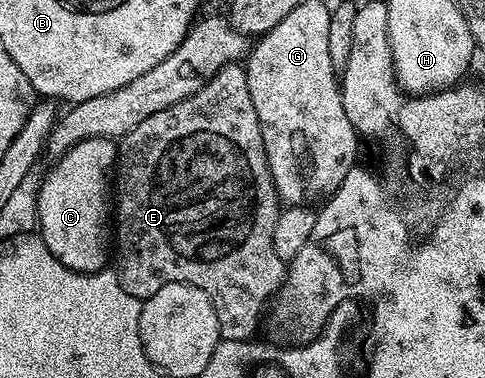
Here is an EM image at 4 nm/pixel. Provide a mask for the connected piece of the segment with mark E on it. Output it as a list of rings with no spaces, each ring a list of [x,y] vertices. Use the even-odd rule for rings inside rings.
[[[234,64],[225,66],[215,77],[210,78],[199,92],[187,96],[187,100],[179,100],[179,104],[171,104],[171,108],[163,108],[163,112],[155,112],[155,116],[147,116],[139,128],[131,128],[125,137],[120,139],[117,147],[117,165],[115,167],[115,273],[123,288],[131,296],[142,300],[151,297],[165,284],[186,282],[201,288],[210,297],[218,317],[218,328],[221,338],[248,342],[254,337],[257,325],[262,325],[263,311],[270,305],[271,299],[281,289],[287,273],[287,262],[275,252],[273,237],[275,236],[275,220],[279,213],[277,189],[271,180],[271,168],[267,164],[263,136],[259,128],[259,116],[255,112],[255,104],[251,104],[251,88],[247,88],[245,66]]]

